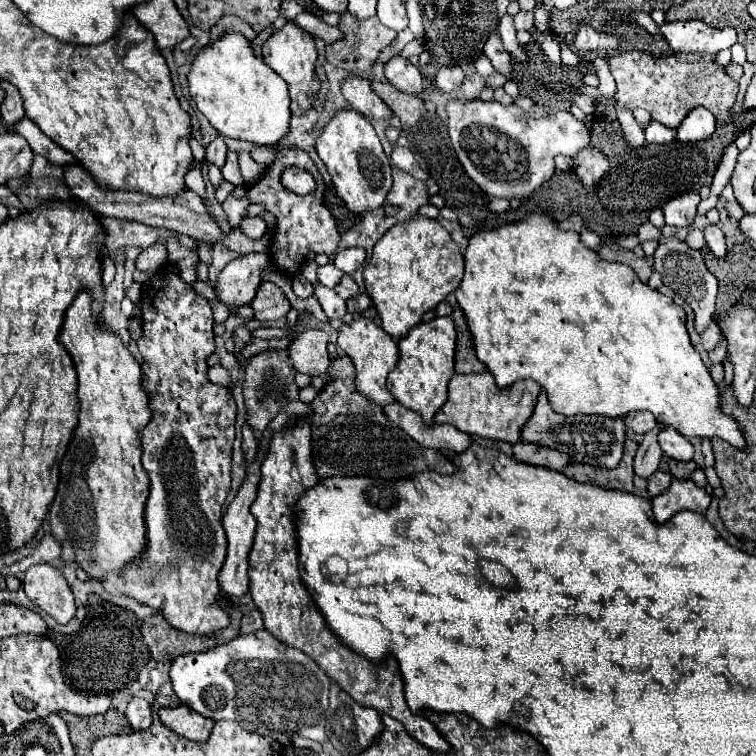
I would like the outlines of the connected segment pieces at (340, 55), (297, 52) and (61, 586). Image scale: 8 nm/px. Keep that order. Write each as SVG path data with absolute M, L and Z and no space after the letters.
M347 11L341 13L337 27L345 33L345 39L327 45L327 61L343 69L369 69L379 53L397 37L377 17L359 21Z
M293 21L285 23L281 29L277 29L265 43L263 43L263 61L285 79L289 85L289 99L291 99L291 111L295 115L301 115L303 109L311 107L311 97L319 91L319 81L315 79L315 61L317 61L317 51L313 37L297 27Z
M49 563L33 565L25 571L25 595L57 623L69 623L75 615L73 593L61 571Z

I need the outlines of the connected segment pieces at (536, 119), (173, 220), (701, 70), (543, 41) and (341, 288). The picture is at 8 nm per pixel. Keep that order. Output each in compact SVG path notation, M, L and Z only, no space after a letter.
M479 99L461 103L451 101L447 107L449 113L449 137L453 139L453 149L459 163L471 181L489 197L501 199L525 199L545 181L549 181L555 172L555 155L573 155L581 147L589 145L589 131L581 121L577 121L569 111L547 109L541 105L531 107L531 111L515 109L515 105L501 105L497 101L483 103Z
M77 163L63 167L63 175L65 175L65 183L69 185L75 199L79 199L83 205L87 205L91 211L95 211L103 217L137 221L137 223L143 223L143 225L149 225L149 227L169 229L169 231L187 235L187 237L191 237L199 243L203 243L203 241L221 243L227 249L235 251L237 255L267 253L267 249L269 249L269 243L271 243L269 235L263 235L261 239L249 239L247 235L243 235L243 231L239 227L233 227L231 233L223 233L221 227L209 217L201 199L191 189L187 189L183 195L179 195L179 199L151 199L147 195L139 195L139 193L131 193L131 191L99 191L99 187L93 185L93 179Z
M625 49L609 57L607 65L617 83L617 107L629 111L641 107L651 113L653 121L659 121L667 127L679 127L685 115L695 107L709 109L717 123L731 119L731 107L737 101L739 83L715 63L715 55L711 53L673 53L665 57L653 57L643 51Z
M548 32L547 36L543 35L539 39L540 47L543 52L547 55L549 60L555 65L561 65L560 47L557 37Z
M343 275L341 281L339 281L333 289L335 289L337 295L341 295L343 299L351 299L351 297L355 297L355 295L359 293L359 287L357 287L357 283L353 281L351 275Z

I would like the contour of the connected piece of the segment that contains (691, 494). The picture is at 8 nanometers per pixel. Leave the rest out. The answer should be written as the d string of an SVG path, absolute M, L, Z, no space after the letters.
M673 479L669 489L657 495L653 501L653 515L657 523L665 523L675 513L689 509L695 513L705 513L711 497L705 489L697 487L691 479Z

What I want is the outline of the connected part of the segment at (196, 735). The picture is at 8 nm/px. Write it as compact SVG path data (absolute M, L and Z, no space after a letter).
M179 705L179 707L169 707L169 709L163 709L159 713L161 721L171 727L175 733L191 739L191 741L207 741L209 735L211 735L211 729L215 725L213 719L207 719L199 713L195 713L193 709L189 709L187 705Z

